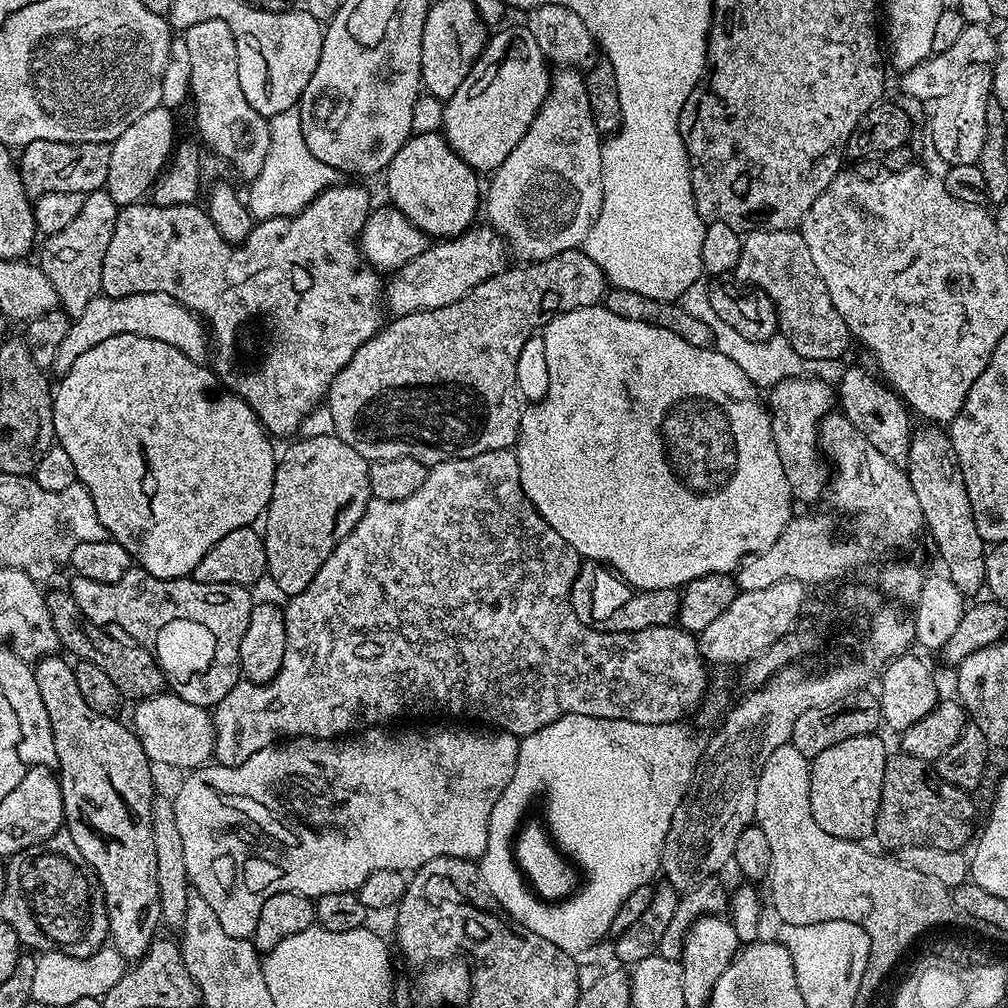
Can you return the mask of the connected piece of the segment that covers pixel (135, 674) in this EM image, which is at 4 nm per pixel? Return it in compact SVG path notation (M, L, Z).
M49 591L45 595L44 604L50 610L54 630L60 639L60 648L65 653L73 652L76 660L94 662L94 666L100 667L114 681L114 686L118 686L121 697L128 699L129 696L132 702L139 702L165 691L164 671L158 666L156 657L141 644L129 642L113 634L107 627L85 620L82 610L78 610L78 602L74 602L71 591Z

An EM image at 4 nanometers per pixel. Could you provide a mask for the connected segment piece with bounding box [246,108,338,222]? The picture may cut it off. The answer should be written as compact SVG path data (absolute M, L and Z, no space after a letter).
M291 108L271 117L270 150L266 154L266 162L262 162L262 170L247 185L246 203L256 222L279 216L293 216L307 204L312 204L319 192L332 187L337 180L338 173L326 166L326 162L320 162L306 146L299 111Z

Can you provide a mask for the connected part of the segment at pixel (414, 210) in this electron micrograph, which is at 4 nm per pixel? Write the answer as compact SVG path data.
M439 131L420 132L409 136L408 140L394 154L392 161L388 163L386 177L388 176L388 196L393 208L402 210L406 218L418 226L429 238L455 238L473 227L472 220L482 208L482 180L475 168L469 166L462 157L455 152Z

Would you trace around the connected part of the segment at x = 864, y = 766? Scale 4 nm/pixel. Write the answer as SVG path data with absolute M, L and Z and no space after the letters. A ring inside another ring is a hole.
M873 734L847 738L810 760L810 814L814 814L814 822L818 822L826 834L834 834L834 838L864 842L876 831L882 774L890 755L878 737Z

